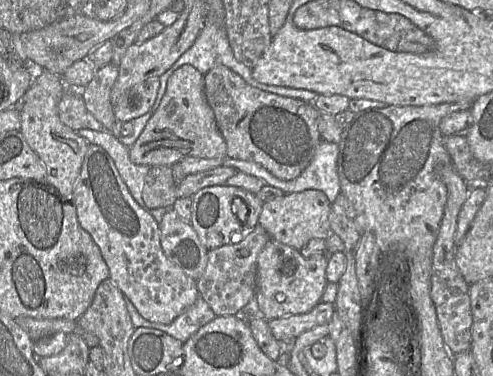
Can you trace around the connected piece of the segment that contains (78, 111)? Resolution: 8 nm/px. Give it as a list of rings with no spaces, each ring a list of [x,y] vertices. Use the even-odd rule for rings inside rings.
[[[66,92],[59,102],[58,115],[63,124],[74,131],[91,129],[105,131],[91,113],[86,109],[80,92]]]

